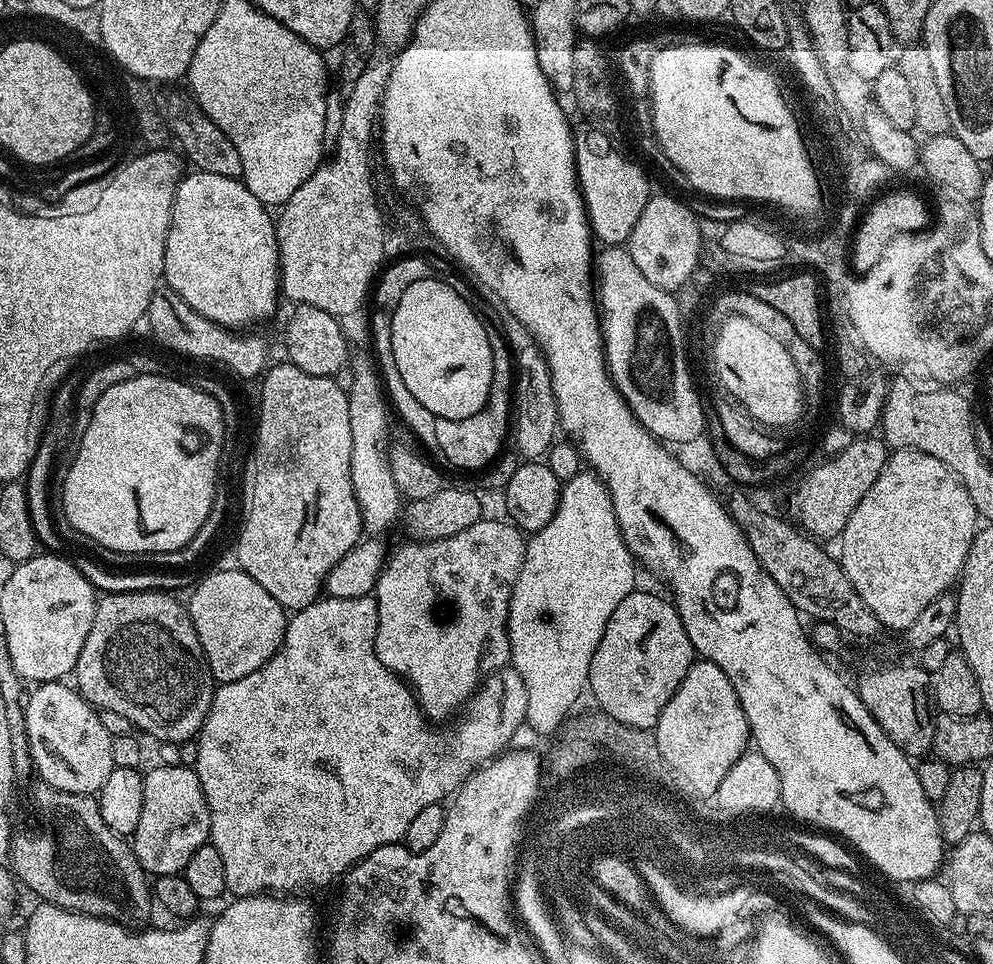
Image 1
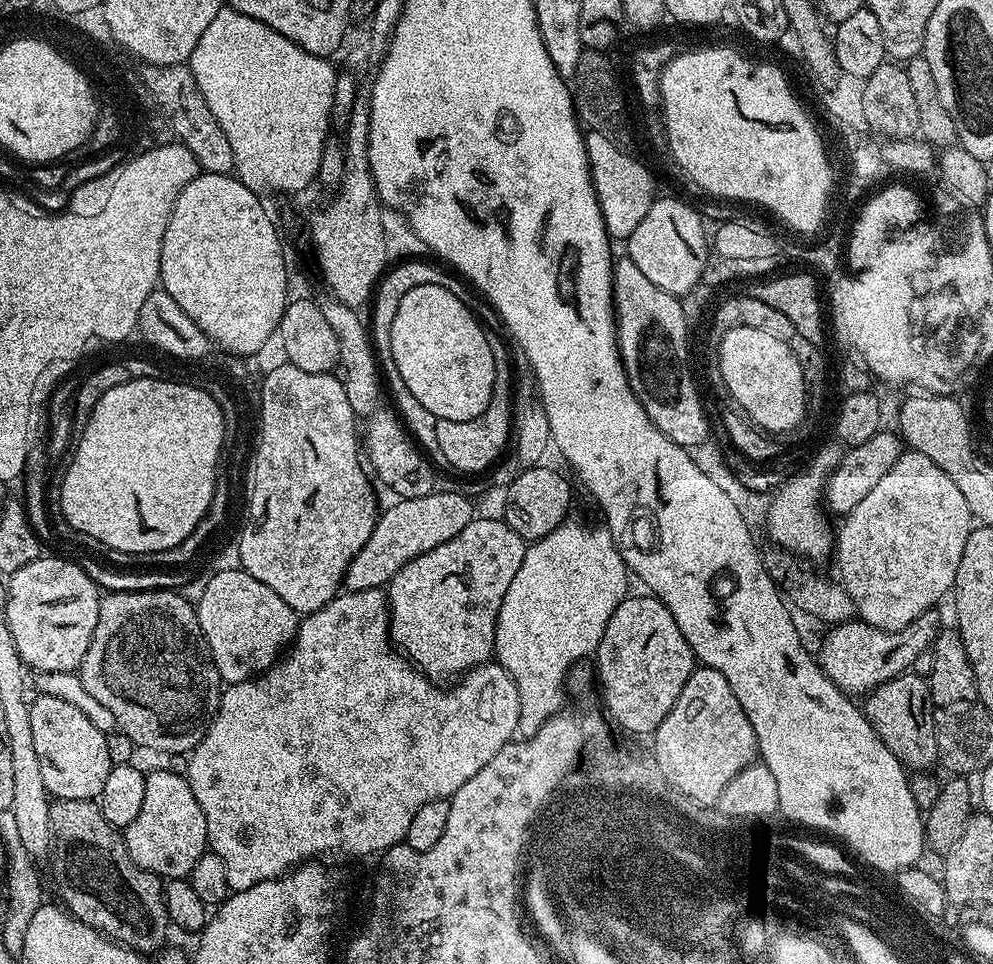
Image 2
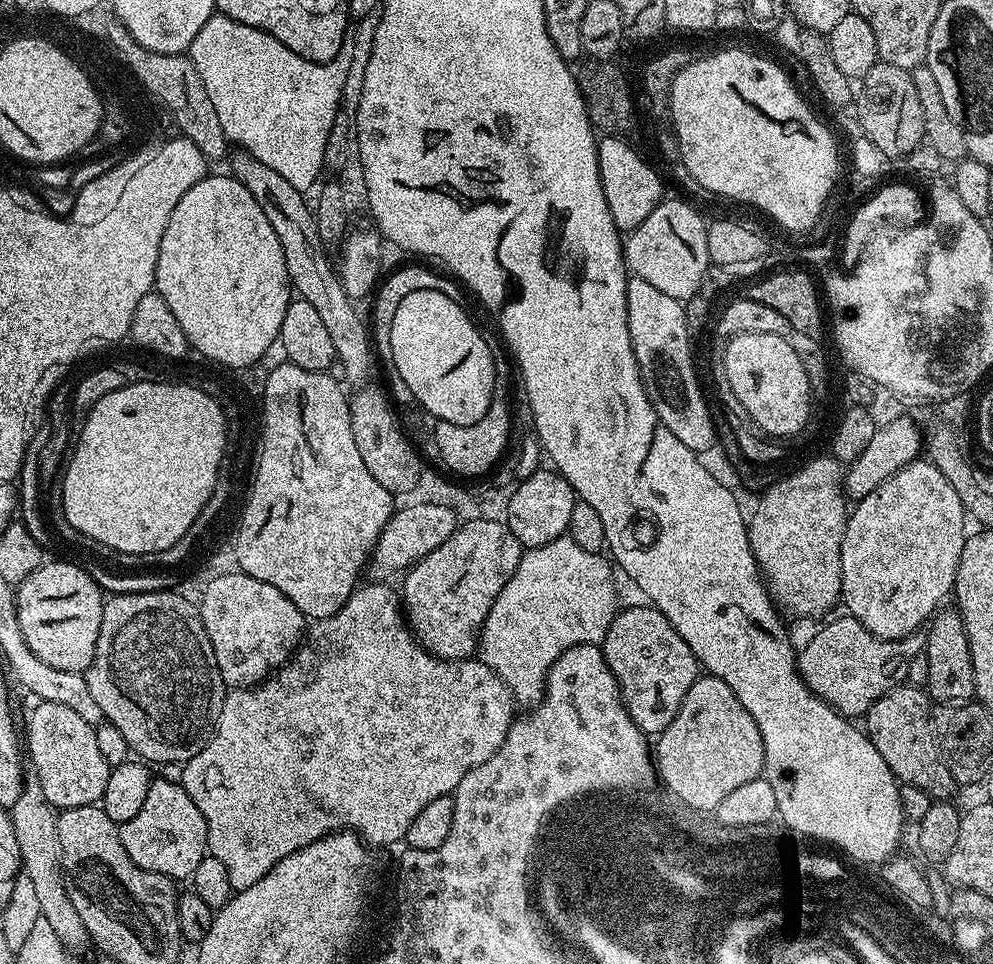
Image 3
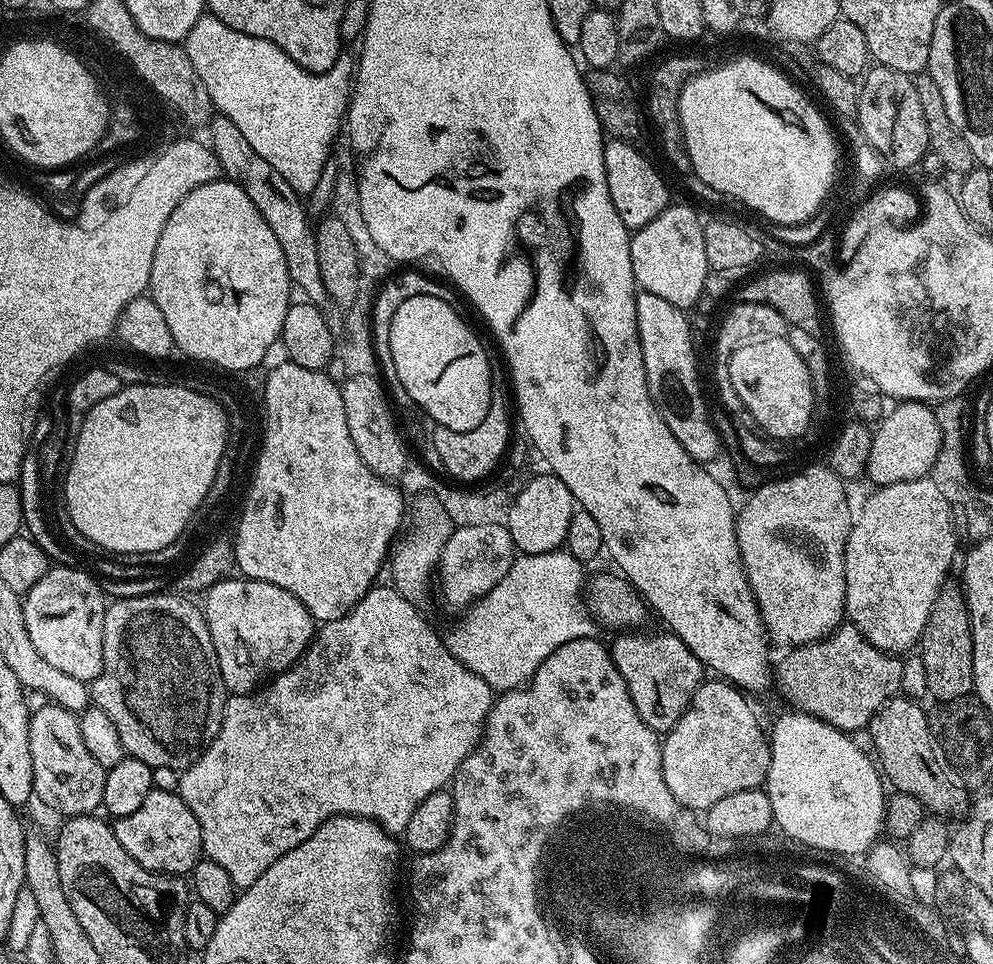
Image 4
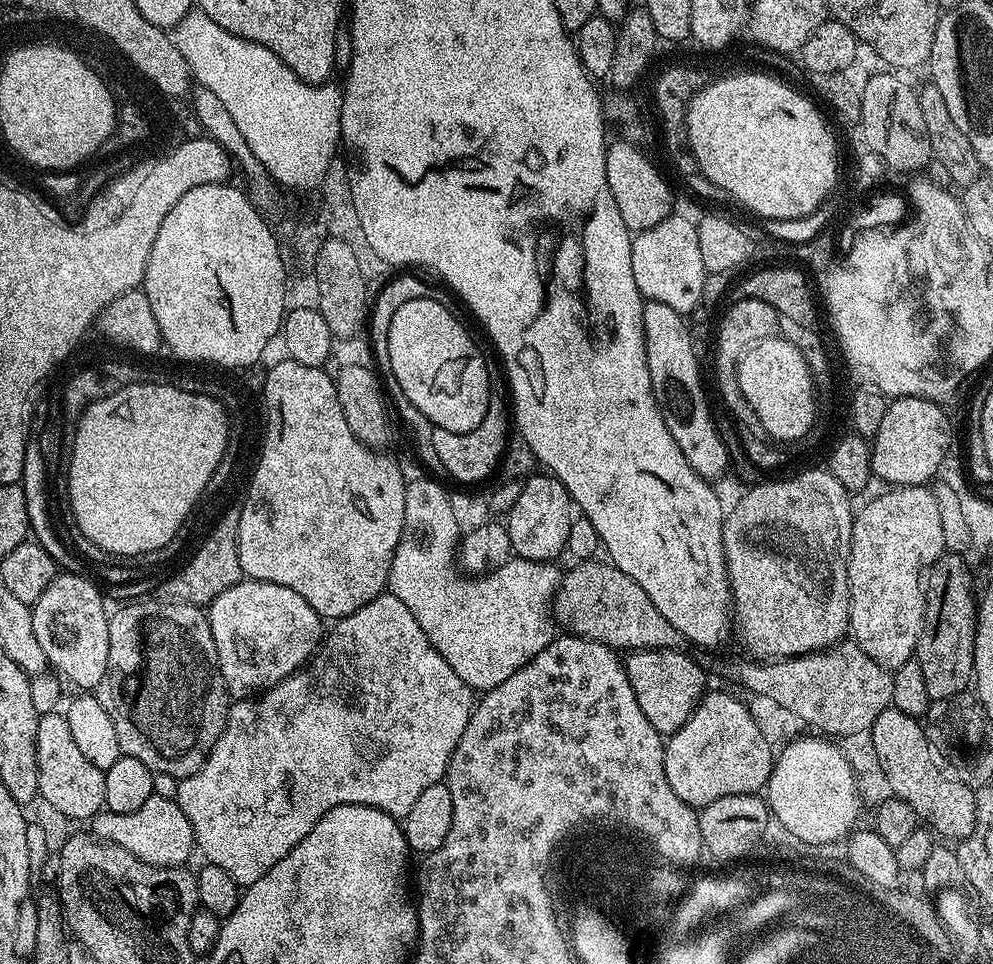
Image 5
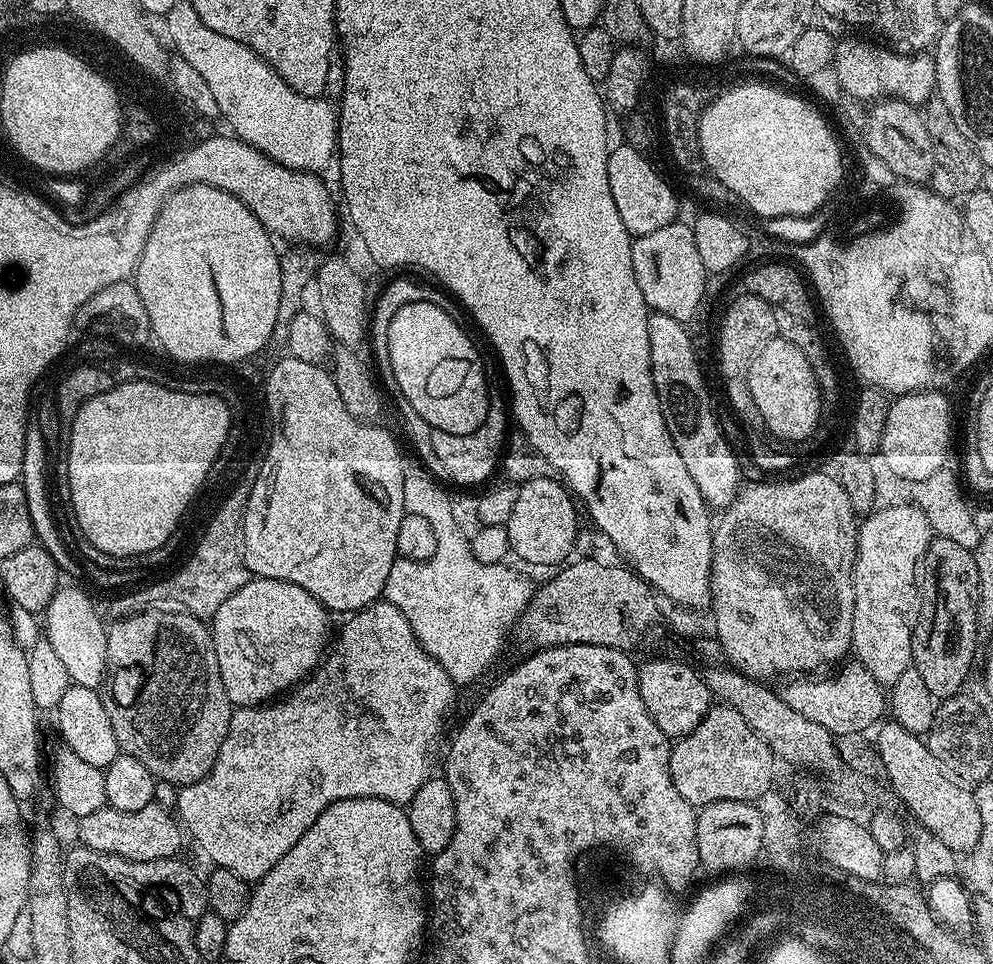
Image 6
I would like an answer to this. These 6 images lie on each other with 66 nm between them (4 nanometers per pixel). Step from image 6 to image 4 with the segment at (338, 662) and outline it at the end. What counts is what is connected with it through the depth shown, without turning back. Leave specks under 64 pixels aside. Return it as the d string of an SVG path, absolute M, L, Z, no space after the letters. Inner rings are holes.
M373 586L366 595L342 618L327 621L324 628L315 633L308 649L300 656L292 667L271 677L255 692L232 694L225 699L224 717L218 734L210 742L210 746L186 770L186 786L179 789L182 802L194 810L194 818L198 818L198 826L202 826L202 842L204 843L204 856L218 862L226 874L234 881L237 889L249 888L282 854L294 850L294 846L302 846L322 822L331 816L361 816L367 820L374 820L388 832L402 834L406 830L406 822L418 810L418 805L430 794L443 792L451 785L458 766L471 752L476 751L476 746L484 734L484 721L488 719L494 689L474 670L466 670L454 654L450 654L445 637L440 636L428 625L428 620L419 612L417 605L407 600L395 586L380 588Z

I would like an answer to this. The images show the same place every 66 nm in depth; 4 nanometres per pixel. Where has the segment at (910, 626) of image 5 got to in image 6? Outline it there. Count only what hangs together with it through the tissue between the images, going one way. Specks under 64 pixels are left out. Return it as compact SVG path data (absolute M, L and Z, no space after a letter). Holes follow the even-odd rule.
M911 502L877 507L863 517L856 533L856 564L852 568L852 652L881 686L898 682L898 677L912 667L912 631L918 611L918 565L933 539L926 514Z

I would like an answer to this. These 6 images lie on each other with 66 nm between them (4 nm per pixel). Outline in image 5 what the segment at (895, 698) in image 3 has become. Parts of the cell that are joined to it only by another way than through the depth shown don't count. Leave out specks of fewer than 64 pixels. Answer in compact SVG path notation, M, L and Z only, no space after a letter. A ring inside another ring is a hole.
M889 706L874 718L871 728L874 753L877 754L878 772L888 779L888 788L893 797L906 802L916 811L917 817L937 837L945 836L948 842L964 840L976 821L976 794L962 782L955 780L938 762L928 745L924 724L910 714Z

